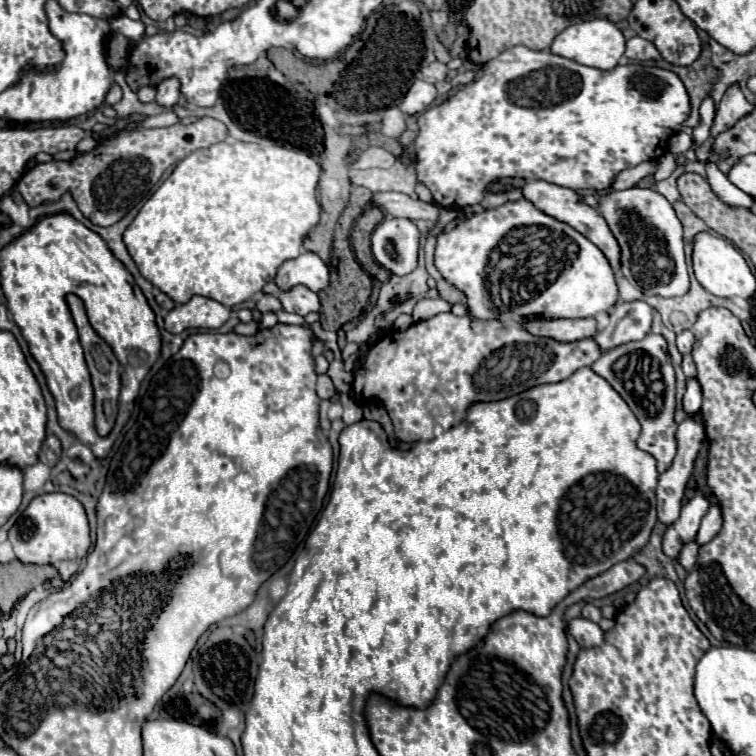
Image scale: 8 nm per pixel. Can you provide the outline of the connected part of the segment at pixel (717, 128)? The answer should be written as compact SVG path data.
M732 85L724 93L724 97L722 97L718 109L716 109L716 115L714 115L714 121L712 121L712 127L710 127L710 137L718 137L726 129L734 127L752 109L754 109L754 105L750 101L746 101L746 97L742 95L740 87Z

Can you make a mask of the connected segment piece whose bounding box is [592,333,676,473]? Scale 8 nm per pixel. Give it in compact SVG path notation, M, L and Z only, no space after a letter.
M648 333L642 341L632 341L632 343L620 345L618 349L610 349L610 353L604 353L594 361L592 371L604 377L612 385L612 389L628 403L632 413L638 417L642 425L638 447L642 451L648 451L656 459L658 471L664 473L676 455L676 439L674 439L676 379L674 379L674 369L672 369L672 361L670 361L664 337Z

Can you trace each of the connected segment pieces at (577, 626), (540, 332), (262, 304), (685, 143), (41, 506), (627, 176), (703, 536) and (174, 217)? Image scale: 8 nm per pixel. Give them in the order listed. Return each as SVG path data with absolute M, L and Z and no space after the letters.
M584 617L568 621L568 631L578 641L578 645L584 647L584 649L602 645L602 635L604 635L602 629L596 623L592 623L592 621L584 619Z
M558 319L558 321L526 321L524 327L536 337L550 337L560 343L590 339L598 331L596 319Z
M264 295L264 297L256 303L256 309L258 309L260 313L268 313L268 311L278 313L278 311L282 311L282 303L280 303L276 297L272 297L272 295Z
M678 131L678 133L670 139L670 151L672 151L672 153L674 153L674 151L686 153L690 147L692 147L691 135L685 132Z
M44 493L30 501L20 519L8 531L14 553L22 563L56 563L64 559L82 559L90 547L90 527L82 503L66 493Z
M648 161L648 163L640 163L638 167L632 167L632 169L624 169L616 181L614 181L614 189L620 191L620 189L630 189L630 187L636 187L640 179L644 179L646 175L654 175L658 169L658 163L654 161Z
M712 505L712 507L708 509L708 513L704 515L702 523L700 523L700 529L698 529L698 537L696 537L696 541L698 541L700 545L708 543L708 541L720 531L720 527L722 527L720 507L718 507L718 505Z
M216 143L204 149L196 149L192 151L188 157L184 157L176 169L172 171L172 175L158 187L158 191L144 203L144 207L140 209L140 213L136 215L136 219L132 221L132 225L126 229L124 233L124 243L128 247L130 257L134 259L140 275L144 275L146 281L150 281L154 287L162 289L172 301L176 303L186 303L190 301L194 295L204 295L204 297L212 297L214 301L222 303L222 305L238 305L246 299L250 299L252 293L262 291L262 287L270 281L276 279L276 273L280 269L280 265L288 259L296 259L302 253L302 241L314 231L314 227L320 221L320 205L316 201L316 183L320 177L320 165L306 153L306 151L296 151L296 149L282 149L280 145L272 145L272 147L264 147L258 143Z

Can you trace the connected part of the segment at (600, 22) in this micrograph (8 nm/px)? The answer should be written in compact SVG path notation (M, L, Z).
M592 19L592 21L576 23L576 25L570 25L568 29L564 29L554 39L550 51L560 57L578 61L580 65L588 65L588 67L596 67L596 69L612 69L624 57L626 39L624 39L622 31L616 27L616 23L612 23L608 19Z

